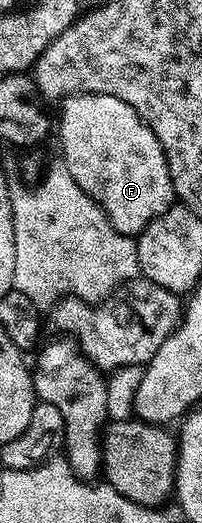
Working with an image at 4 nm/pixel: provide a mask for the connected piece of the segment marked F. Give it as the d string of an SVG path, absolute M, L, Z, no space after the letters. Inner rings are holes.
M83 93L81 96L68 96L66 100L62 101L59 112L59 124L57 120L57 130L59 126L59 144L63 147L63 156L61 156L62 163L67 165L69 174L73 174L73 182L77 182L77 186L81 186L81 190L85 190L85 194L89 194L101 206L101 210L109 218L109 222L121 234L126 236L138 237L139 233L145 230L145 226L149 226L154 219L161 214L165 214L172 205L176 203L177 197L175 195L175 187L171 181L169 174L169 166L167 165L167 156L163 153L161 142L157 142L157 134L153 134L151 127L142 120L140 116L133 110L133 106L129 106L125 102L121 102L121 98L113 98L105 94L89 94Z

